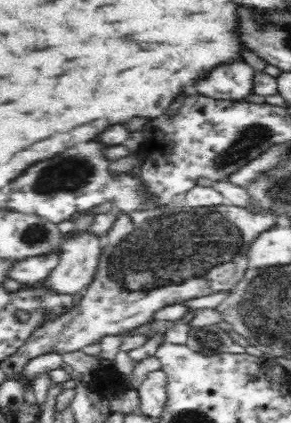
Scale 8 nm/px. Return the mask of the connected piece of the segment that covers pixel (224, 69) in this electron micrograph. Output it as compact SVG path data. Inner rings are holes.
M240 59L220 63L210 69L202 79L196 79L192 87L196 93L214 99L242 100L252 94L251 83L254 69Z

